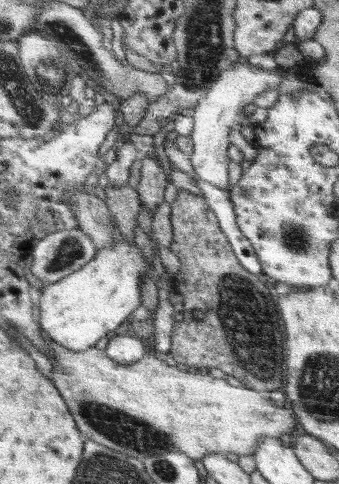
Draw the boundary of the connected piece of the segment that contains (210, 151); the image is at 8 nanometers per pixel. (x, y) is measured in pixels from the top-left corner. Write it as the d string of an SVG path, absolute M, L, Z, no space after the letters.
M236 63L222 72L215 84L207 91L207 96L199 101L193 108L194 127L190 135L193 139L193 154L190 159L193 169L198 178L209 182L209 184L228 191L229 174L227 174L227 148L229 148L229 132L233 126L241 124L246 116L243 116L243 106L253 104L257 95L269 89L278 89L282 81L282 70L286 69L281 66L275 67L272 71L254 67L249 63Z

